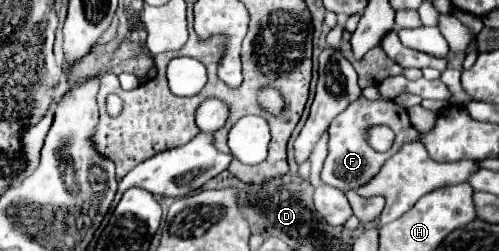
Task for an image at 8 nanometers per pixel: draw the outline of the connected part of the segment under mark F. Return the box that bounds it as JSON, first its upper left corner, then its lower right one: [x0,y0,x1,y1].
[321,95,419,191]

